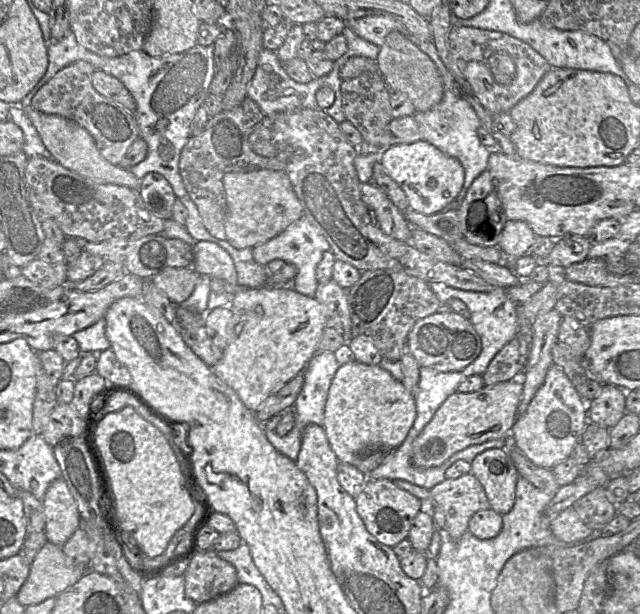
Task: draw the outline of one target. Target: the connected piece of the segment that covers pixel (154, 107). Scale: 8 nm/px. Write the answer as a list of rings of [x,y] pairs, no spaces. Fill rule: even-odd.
[[[70,30],[60,40],[50,40],[48,43],[48,68],[42,79],[22,99],[23,108],[31,106],[32,98],[59,70],[78,61],[84,60],[96,70],[114,76],[134,97],[137,103],[135,118],[139,128],[139,136],[147,145],[147,156],[129,170],[139,179],[150,172],[158,172],[171,185],[176,197],[181,200],[188,213],[184,227],[196,241],[209,241],[219,245],[231,256],[237,272],[238,284],[244,288],[258,288],[267,283],[270,276],[266,266],[258,264],[252,254],[252,248],[236,249],[227,240],[212,236],[204,227],[198,209],[186,191],[180,172],[179,159],[182,148],[191,136],[191,124],[198,111],[210,94],[209,87],[216,73],[214,61],[214,46],[196,44],[189,50],[162,57],[151,57],[143,50],[131,51],[118,57],[106,57],[89,51],[77,42],[75,34]],[[170,143],[174,147],[174,156],[170,161],[164,161],[159,156],[161,144]]]

